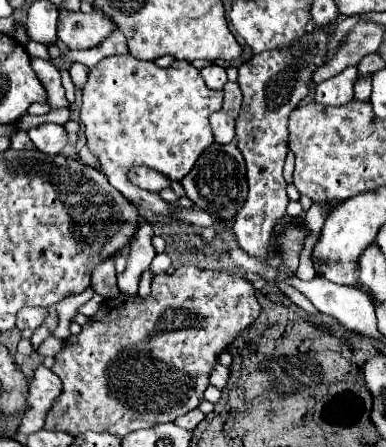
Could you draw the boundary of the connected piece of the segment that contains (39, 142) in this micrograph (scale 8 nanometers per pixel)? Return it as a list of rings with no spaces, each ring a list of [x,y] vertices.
[[[42,123],[38,127],[32,127],[28,131],[28,135],[40,151],[52,153],[52,155],[60,153],[68,143],[66,129],[62,125],[56,125],[56,123]]]

